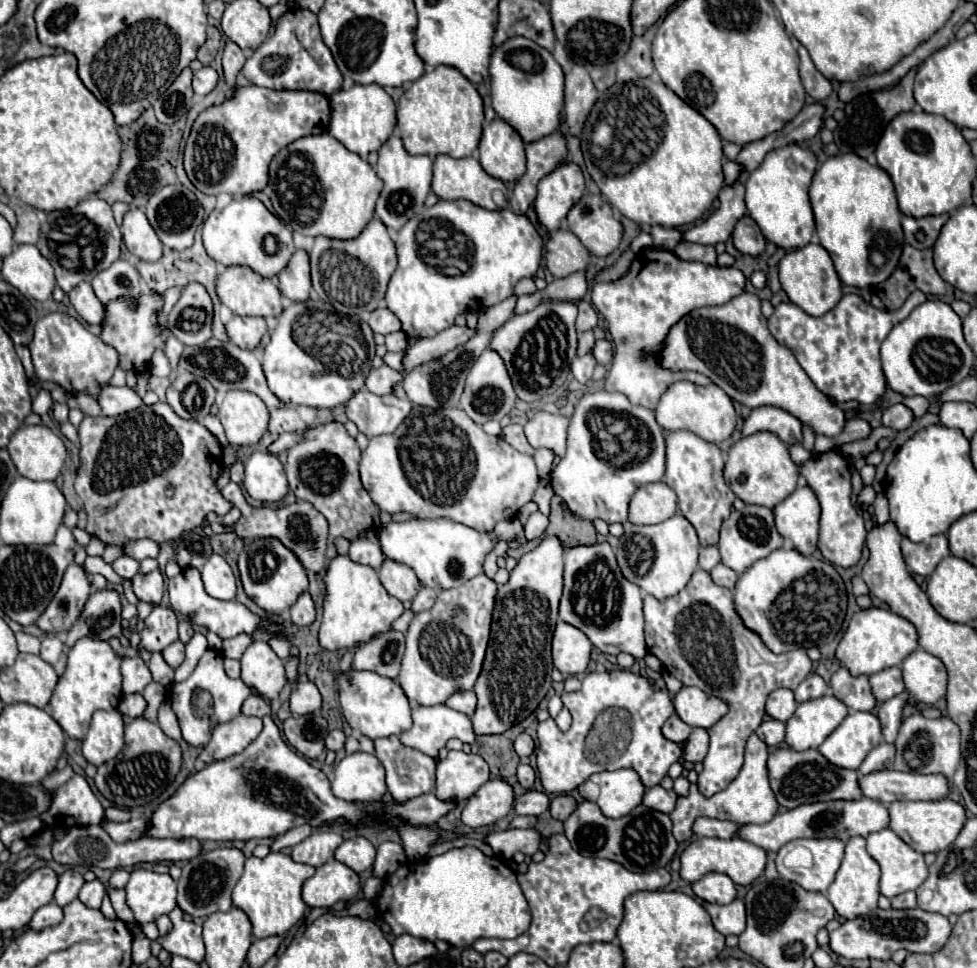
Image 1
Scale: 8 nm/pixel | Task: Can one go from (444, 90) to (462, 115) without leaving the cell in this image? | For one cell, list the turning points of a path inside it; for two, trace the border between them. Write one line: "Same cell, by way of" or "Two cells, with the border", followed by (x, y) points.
Same cell, by way of (450, 107)

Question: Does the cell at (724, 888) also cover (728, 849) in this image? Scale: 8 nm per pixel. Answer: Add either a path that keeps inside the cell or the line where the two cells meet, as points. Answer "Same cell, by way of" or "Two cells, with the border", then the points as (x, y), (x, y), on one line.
Two cells, with the border (690, 887), (711, 872), (727, 874), (736, 885)

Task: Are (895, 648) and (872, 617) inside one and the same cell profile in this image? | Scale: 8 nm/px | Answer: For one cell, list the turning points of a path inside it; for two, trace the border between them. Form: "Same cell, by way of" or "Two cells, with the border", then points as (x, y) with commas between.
Same cell, by way of (877, 634)

